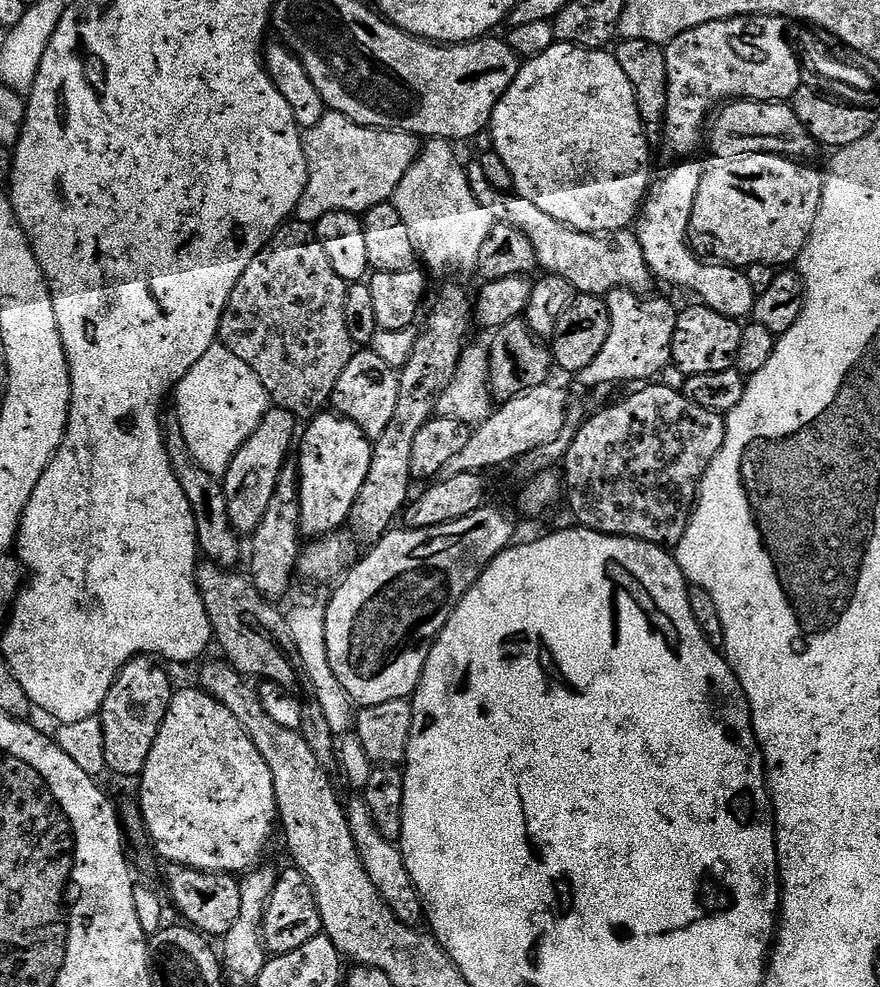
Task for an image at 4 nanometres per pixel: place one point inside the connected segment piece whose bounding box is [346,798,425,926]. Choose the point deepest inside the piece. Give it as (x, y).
(384, 864)

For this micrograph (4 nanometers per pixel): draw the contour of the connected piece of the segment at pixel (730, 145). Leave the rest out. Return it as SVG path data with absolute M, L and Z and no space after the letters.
M743 100L727 103L723 108L720 117L711 121L712 148L720 160L750 154L802 158L800 156L808 156L818 148L818 141L806 130L806 126L802 126L791 103Z

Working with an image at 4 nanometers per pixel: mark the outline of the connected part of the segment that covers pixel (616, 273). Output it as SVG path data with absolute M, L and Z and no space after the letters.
M479 162L467 165L468 181L472 193L480 204L486 205L492 214L492 219L498 224L509 224L526 234L530 246L534 246L537 265L550 275L566 278L570 286L577 293L585 296L603 297L604 292L612 292L615 288L629 288L632 294L644 294L644 291L654 283L654 275L648 268L648 263L642 252L635 231L625 230L611 234L597 234L594 232L579 232L577 228L566 226L558 222L558 218L550 218L534 206L526 198L500 192L490 182L486 182L486 174L482 174Z

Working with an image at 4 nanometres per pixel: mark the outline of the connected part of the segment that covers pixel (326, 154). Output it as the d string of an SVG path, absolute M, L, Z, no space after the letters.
M331 110L325 111L322 122L318 122L318 126L307 129L302 139L304 157L308 159L308 185L294 213L295 219L300 222L318 221L327 212L364 214L374 206L389 203L396 195L396 187L418 160L418 153L416 154L418 140L412 133L363 128L349 116L343 116Z

